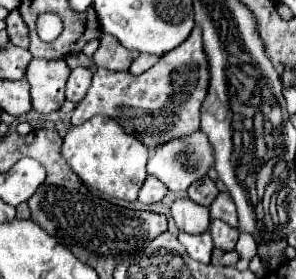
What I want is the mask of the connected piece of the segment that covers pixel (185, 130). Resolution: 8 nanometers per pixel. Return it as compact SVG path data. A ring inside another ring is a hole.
M195 27L185 43L181 43L175 51L163 55L159 63L155 63L139 77L131 75L129 71L115 73L107 69L97 69L93 73L93 83L87 89L87 95L71 115L71 125L81 125L93 115L103 113L115 119L129 135L137 137L147 147L155 147L169 139L191 135L199 129L199 111L207 95L207 83L207 55L203 51L201 31L199 27ZM177 103L179 113L175 113Z

